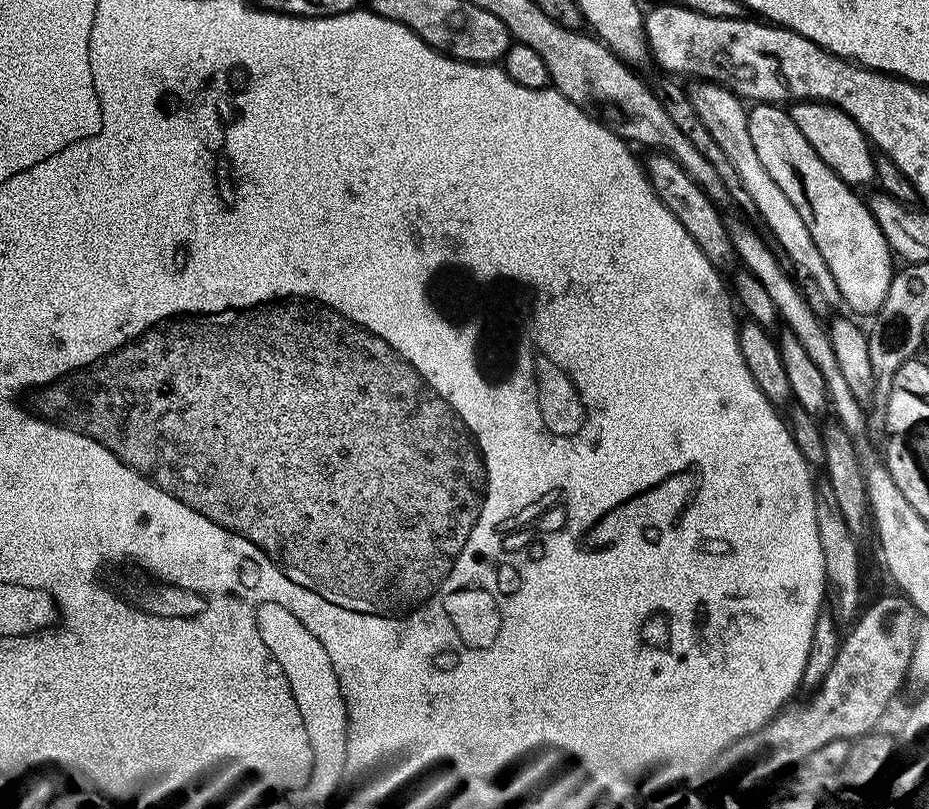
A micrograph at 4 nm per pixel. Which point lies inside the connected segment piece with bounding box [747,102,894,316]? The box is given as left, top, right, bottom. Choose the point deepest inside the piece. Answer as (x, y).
(846, 233)

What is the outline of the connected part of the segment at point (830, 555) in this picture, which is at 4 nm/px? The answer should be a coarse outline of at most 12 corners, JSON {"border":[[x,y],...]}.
{"border":[[826,478],[815,481],[831,607],[855,621],[860,548]]}

